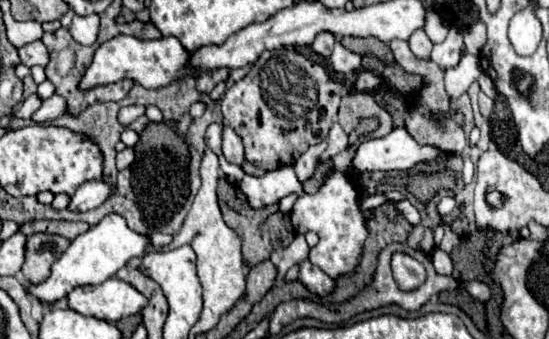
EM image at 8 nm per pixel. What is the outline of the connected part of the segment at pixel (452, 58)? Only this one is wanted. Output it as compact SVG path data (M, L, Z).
M452 26L446 40L444 42L438 42L434 44L432 48L432 54L430 54L430 60L436 62L440 68L452 68L456 66L456 62L462 58L462 34L460 34L460 28Z

